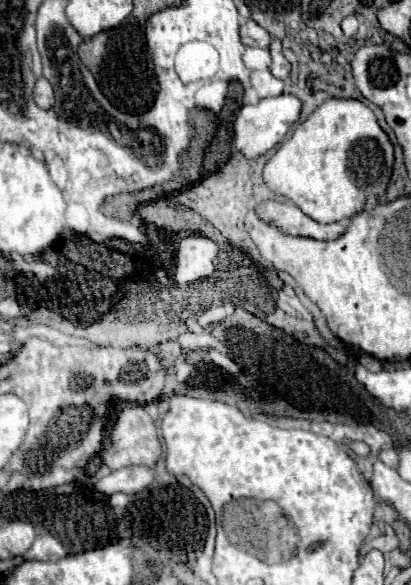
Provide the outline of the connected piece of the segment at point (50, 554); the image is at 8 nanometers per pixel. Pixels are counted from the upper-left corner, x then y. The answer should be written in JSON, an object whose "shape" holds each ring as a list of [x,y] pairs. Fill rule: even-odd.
{"shape":[[[50,533],[38,535],[34,545],[28,549],[28,553],[24,553],[24,559],[38,559],[38,561],[56,561],[66,557],[66,549],[62,547],[62,543],[52,537]]]}

